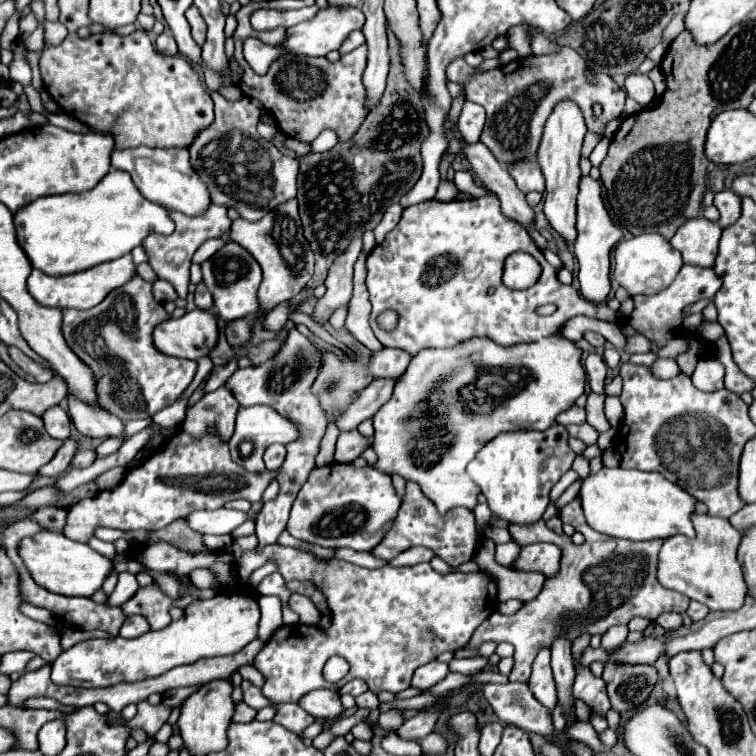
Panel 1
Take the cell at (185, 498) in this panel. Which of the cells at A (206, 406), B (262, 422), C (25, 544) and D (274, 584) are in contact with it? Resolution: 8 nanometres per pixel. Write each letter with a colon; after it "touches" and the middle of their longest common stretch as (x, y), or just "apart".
A: touches (203, 435)
B: touches (240, 465)
C: touches (73, 540)
D: apart

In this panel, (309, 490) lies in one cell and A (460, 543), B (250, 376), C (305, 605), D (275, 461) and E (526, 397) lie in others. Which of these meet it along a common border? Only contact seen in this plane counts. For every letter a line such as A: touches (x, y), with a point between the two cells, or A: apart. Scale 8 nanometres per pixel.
A: touches (389, 526)
B: touches (296, 495)
C: apart
D: apart
E: touches (381, 470)

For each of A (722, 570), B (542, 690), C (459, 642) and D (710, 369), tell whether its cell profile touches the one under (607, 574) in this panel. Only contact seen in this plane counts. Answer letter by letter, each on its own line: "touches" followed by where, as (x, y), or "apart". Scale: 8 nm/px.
A: touches (659, 580)
B: touches (533, 660)
C: touches (478, 627)
D: apart

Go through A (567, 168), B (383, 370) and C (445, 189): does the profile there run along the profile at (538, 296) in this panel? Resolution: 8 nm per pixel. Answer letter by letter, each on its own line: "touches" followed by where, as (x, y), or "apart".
A: apart
B: touches (402, 348)
C: touches (444, 201)

